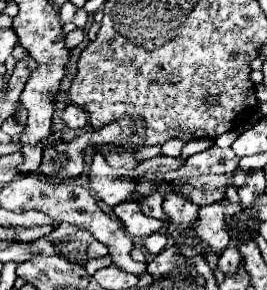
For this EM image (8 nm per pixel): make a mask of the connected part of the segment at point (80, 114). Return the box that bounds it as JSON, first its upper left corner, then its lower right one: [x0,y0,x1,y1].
[62,105,88,129]

